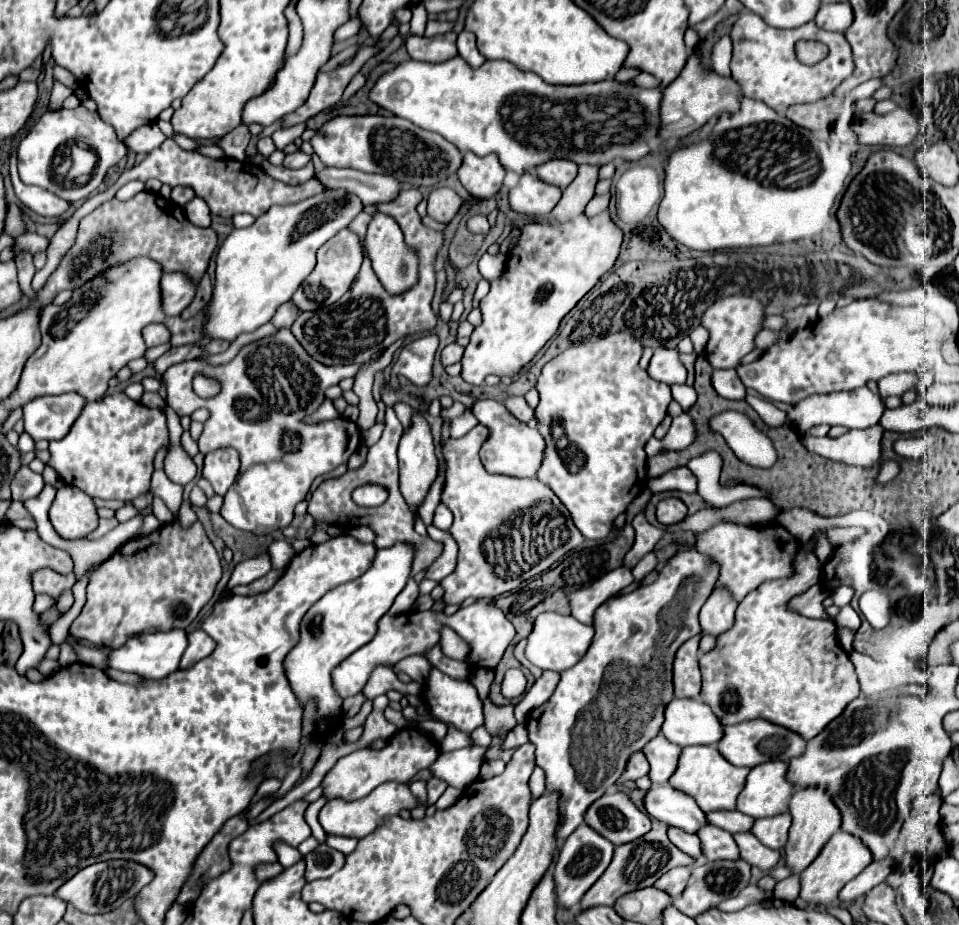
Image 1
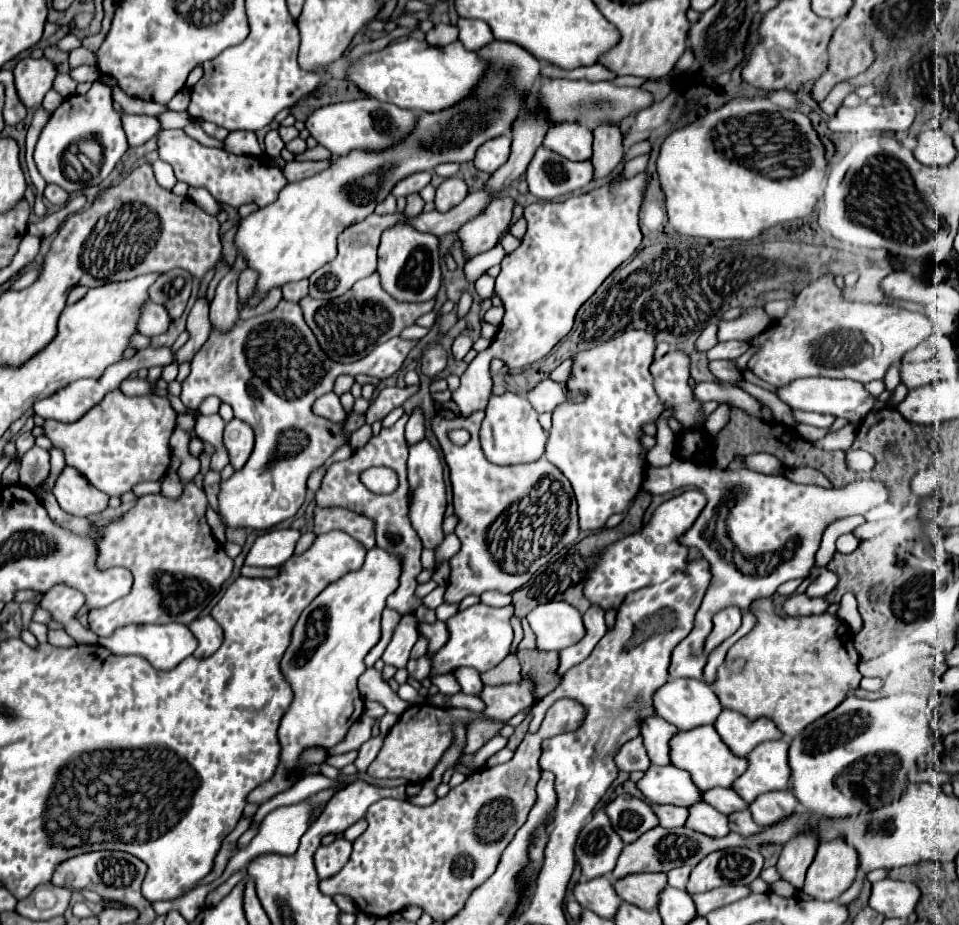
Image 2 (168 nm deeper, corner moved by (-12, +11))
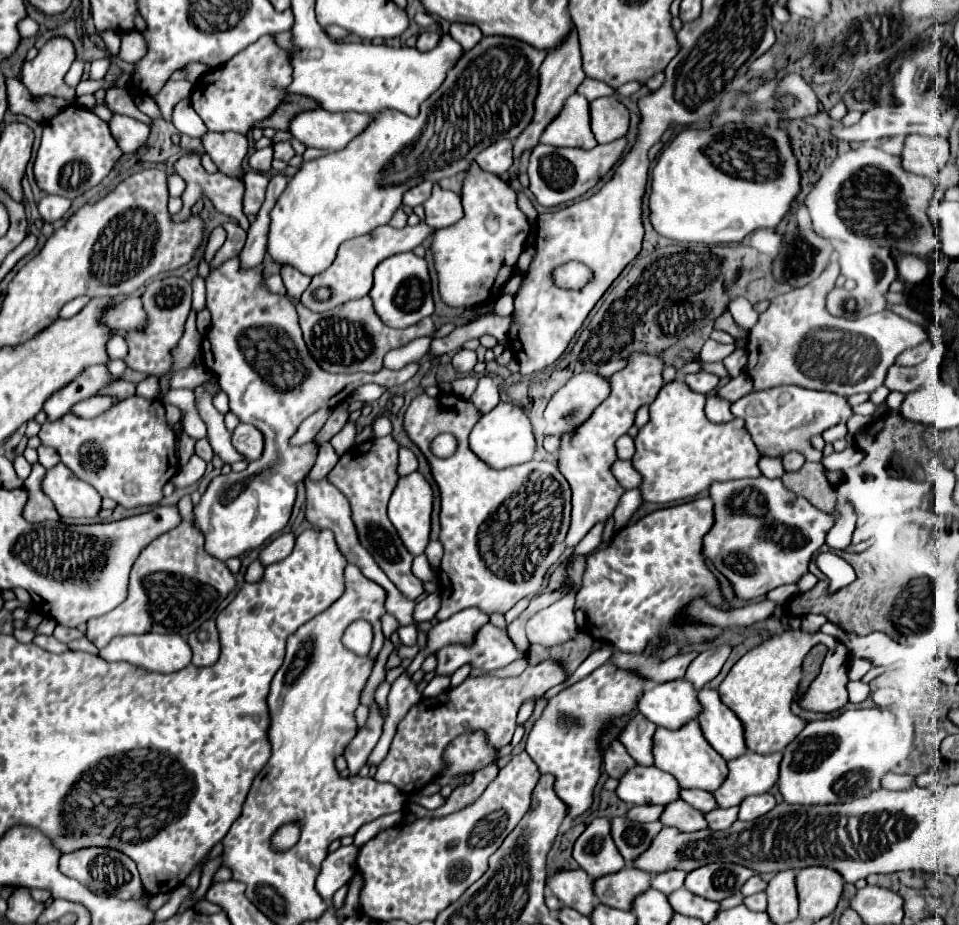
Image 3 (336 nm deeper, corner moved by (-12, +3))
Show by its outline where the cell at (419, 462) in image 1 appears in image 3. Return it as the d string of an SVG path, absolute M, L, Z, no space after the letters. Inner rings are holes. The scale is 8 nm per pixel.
M414 471L410 475L400 477L390 505L388 505L388 517L394 523L394 527L398 529L400 539L404 541L406 549L412 555L420 555L424 553L428 541L430 541L430 523L432 523L432 503L434 503L434 489L432 485L426 481L426 477L420 471Z

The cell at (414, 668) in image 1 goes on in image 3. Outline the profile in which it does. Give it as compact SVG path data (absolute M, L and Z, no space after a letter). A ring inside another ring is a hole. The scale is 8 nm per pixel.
M604 644L600 649L592 652L587 659L577 668L574 672L574 675L570 677L570 679L566 680L565 682L561 683L560 685L556 685L549 689L545 697L549 700L556 694L558 694L561 690L569 687L570 685L584 679L587 677L592 671L603 665L608 659L611 657L613 652L613 646L610 644Z

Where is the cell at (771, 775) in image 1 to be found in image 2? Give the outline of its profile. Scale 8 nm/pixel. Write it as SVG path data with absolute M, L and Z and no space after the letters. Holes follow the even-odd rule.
M764 741L748 753L746 761L748 769L732 783L732 789L744 801L752 801L764 791L790 789L788 741Z

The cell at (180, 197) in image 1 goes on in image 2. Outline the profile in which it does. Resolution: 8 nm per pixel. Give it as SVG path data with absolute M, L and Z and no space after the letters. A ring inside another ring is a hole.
M188 189L188 197L190 197L200 209L204 209L206 213L218 215L220 205L216 203L216 199L214 199L206 189Z

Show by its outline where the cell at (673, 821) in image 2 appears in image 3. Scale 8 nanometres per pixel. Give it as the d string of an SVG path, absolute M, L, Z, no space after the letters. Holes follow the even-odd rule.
M638 805L632 807L626 817L638 823L652 823L652 821L660 821L660 813L664 813L664 807L660 805Z

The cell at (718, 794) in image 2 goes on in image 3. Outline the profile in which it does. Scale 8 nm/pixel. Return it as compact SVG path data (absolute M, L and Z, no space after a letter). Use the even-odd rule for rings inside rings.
M682 789L682 791L680 791L680 799L684 799L686 803L690 803L694 809L698 809L698 811L702 811L702 813L710 813L712 809L718 809L716 799L714 799L712 793L708 793L708 791Z

